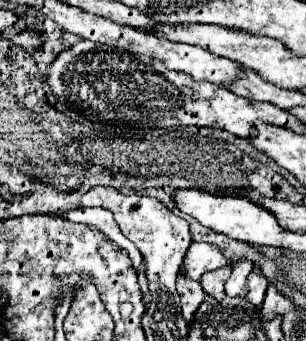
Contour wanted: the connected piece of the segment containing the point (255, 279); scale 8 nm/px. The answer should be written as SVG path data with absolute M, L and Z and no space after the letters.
M254 267L254 271L248 275L248 285L250 285L248 301L252 301L256 307L260 307L262 301L264 301L266 287L268 287L268 279L262 275L260 267Z

